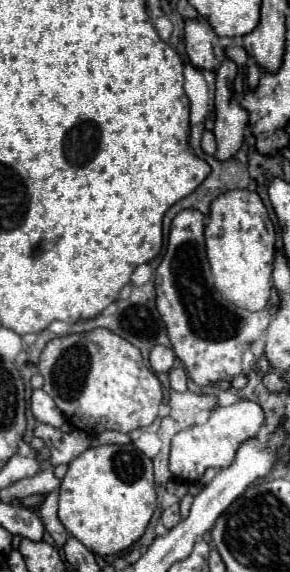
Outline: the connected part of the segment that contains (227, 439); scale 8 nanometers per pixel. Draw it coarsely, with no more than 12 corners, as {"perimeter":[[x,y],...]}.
{"perimeter":[[249,399],[215,407],[205,425],[179,431],[169,469],[199,481],[225,469],[265,423]]}

